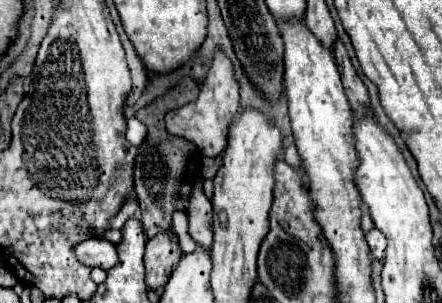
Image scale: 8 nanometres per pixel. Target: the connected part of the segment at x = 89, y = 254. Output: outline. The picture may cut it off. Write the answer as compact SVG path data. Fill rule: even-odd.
M90 238L78 244L76 256L78 260L82 260L82 264L98 266L102 270L110 270L114 264L118 264L116 246L108 240L98 240L98 238Z

